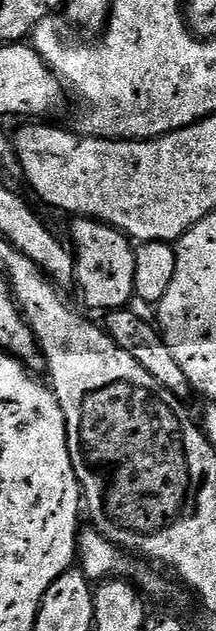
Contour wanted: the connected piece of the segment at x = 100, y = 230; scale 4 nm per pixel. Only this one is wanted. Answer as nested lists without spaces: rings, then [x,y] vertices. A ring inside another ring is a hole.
[[[78,219],[73,223],[68,241],[74,255],[76,285],[82,288],[83,299],[101,311],[127,308],[136,295],[136,255],[131,238],[104,221]]]

